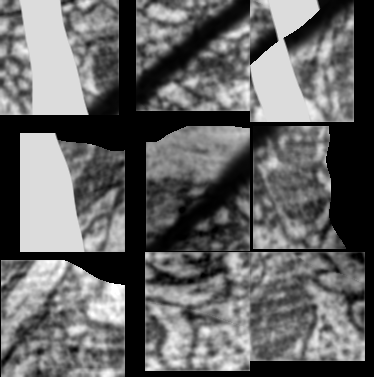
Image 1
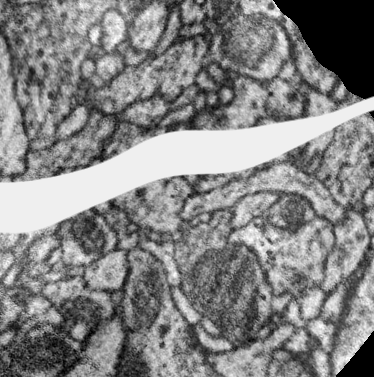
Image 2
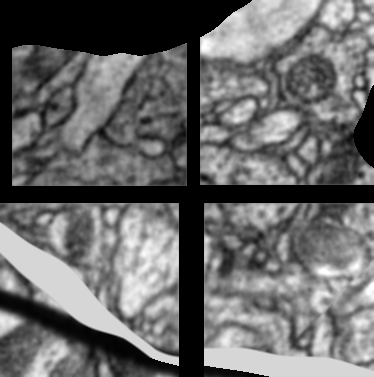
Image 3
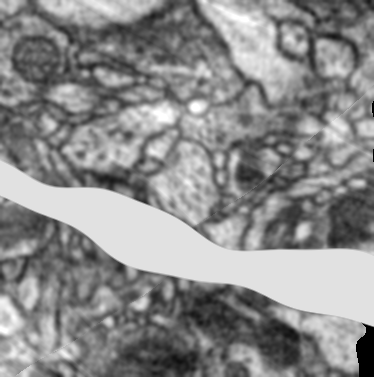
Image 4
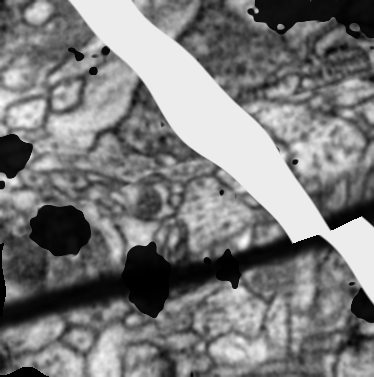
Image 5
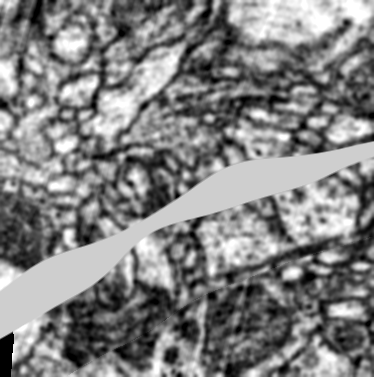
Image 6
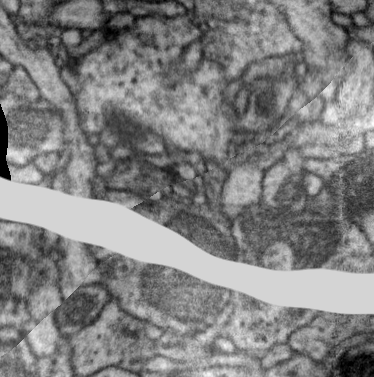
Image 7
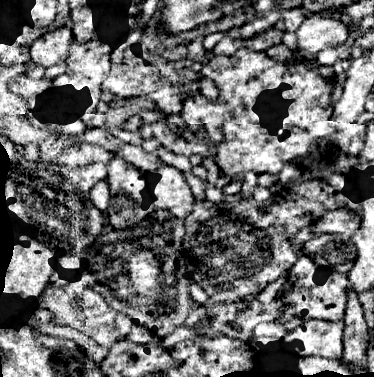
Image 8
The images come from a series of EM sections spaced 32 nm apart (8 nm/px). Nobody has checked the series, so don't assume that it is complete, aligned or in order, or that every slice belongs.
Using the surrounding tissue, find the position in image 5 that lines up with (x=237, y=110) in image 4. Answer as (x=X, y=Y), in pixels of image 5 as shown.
(x=123, y=155)

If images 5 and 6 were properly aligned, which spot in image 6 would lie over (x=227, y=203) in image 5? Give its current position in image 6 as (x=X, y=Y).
(x=250, y=230)

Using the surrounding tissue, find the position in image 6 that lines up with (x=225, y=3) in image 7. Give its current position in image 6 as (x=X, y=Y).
(x=199, y=98)

